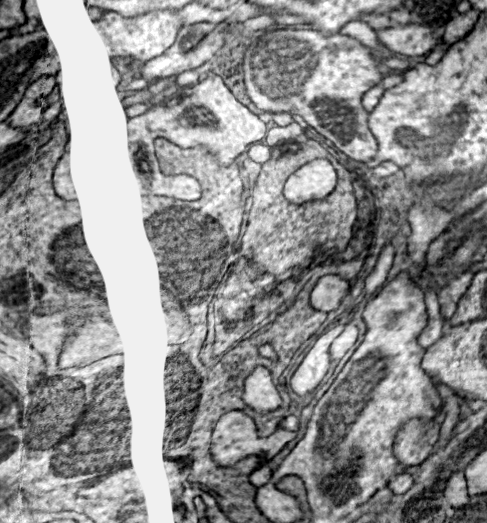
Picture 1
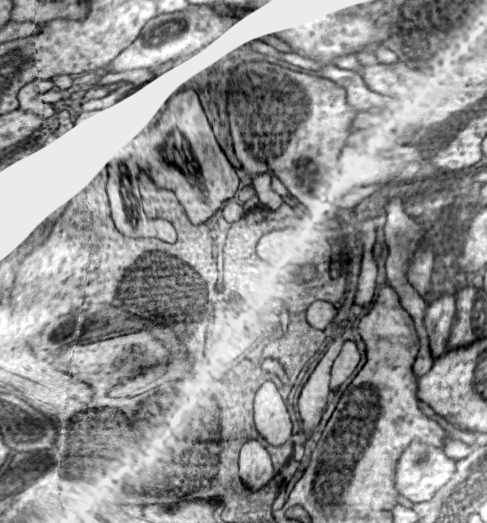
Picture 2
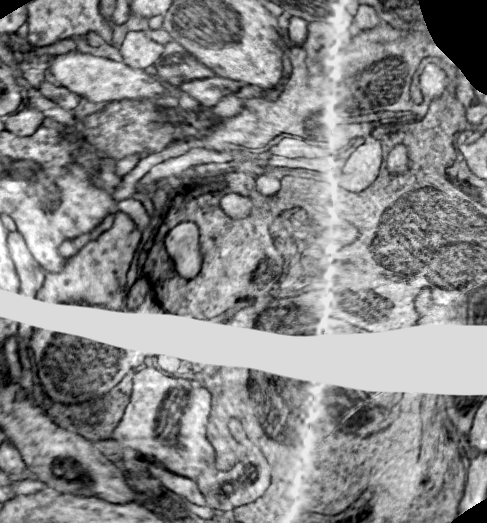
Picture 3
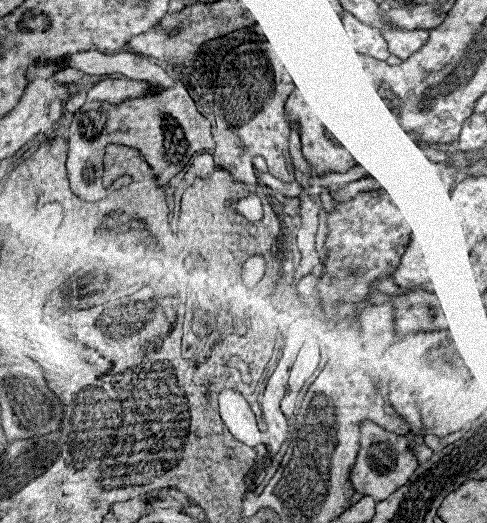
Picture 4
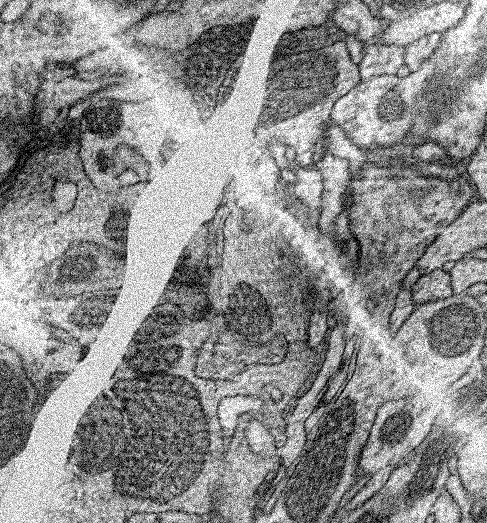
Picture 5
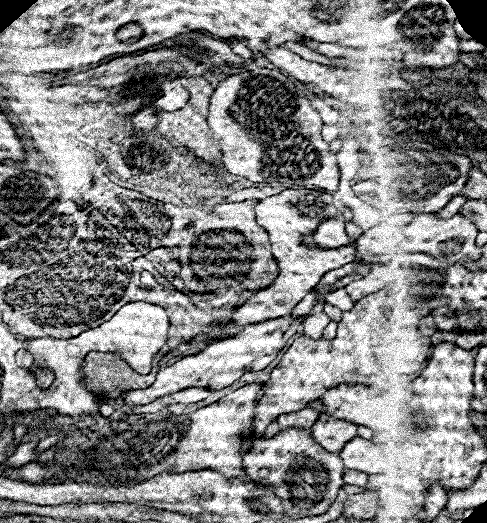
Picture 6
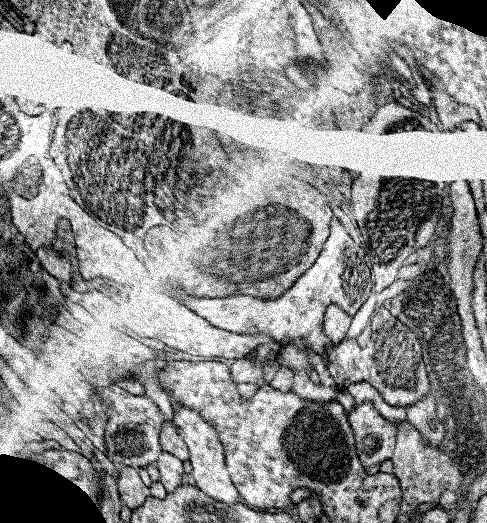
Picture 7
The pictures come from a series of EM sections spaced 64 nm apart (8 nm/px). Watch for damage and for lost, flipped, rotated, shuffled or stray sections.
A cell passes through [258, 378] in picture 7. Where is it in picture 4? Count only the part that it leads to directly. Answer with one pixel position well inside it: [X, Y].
[319, 484]

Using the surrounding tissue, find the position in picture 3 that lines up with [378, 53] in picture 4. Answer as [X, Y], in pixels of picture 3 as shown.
[19, 240]

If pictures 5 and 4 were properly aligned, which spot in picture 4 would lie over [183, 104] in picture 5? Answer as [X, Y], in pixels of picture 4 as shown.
[191, 116]

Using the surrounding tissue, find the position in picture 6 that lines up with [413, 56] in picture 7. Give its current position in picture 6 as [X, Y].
[201, 28]

